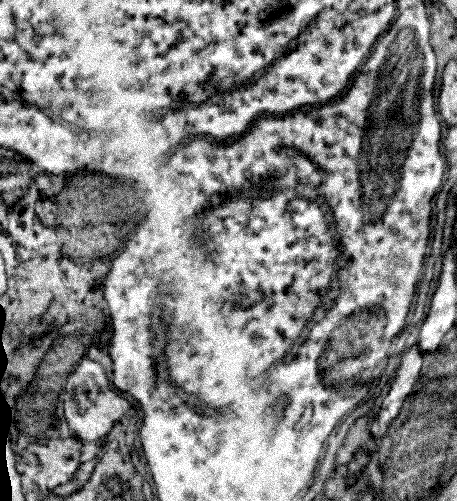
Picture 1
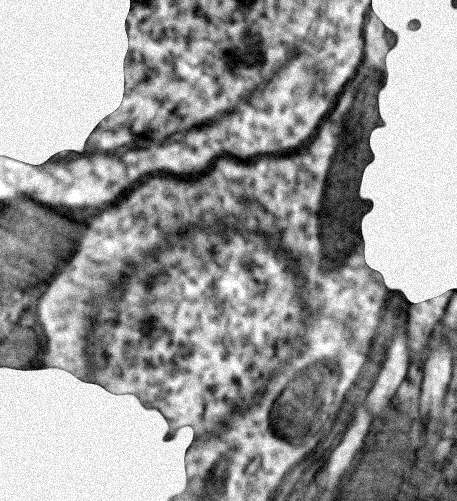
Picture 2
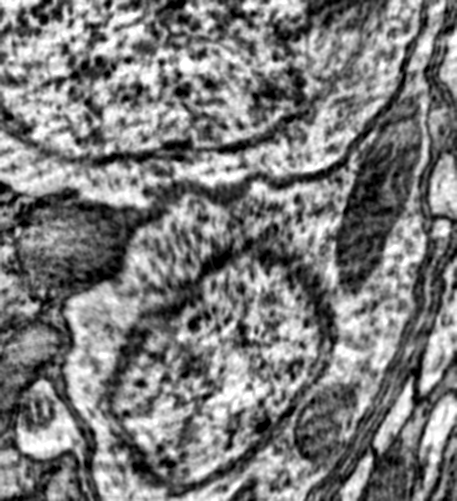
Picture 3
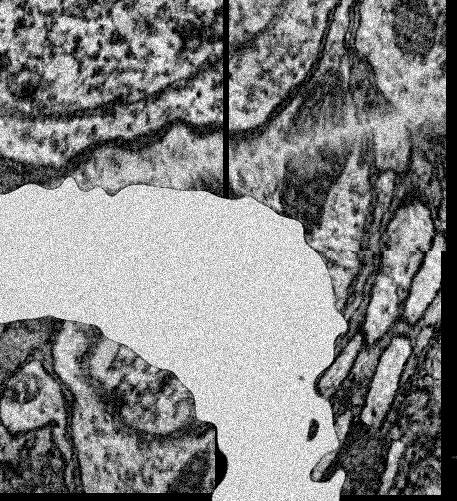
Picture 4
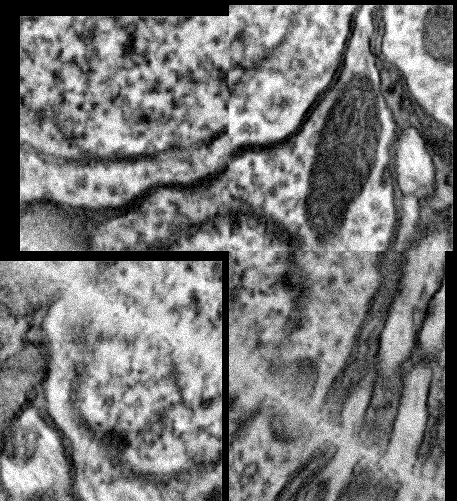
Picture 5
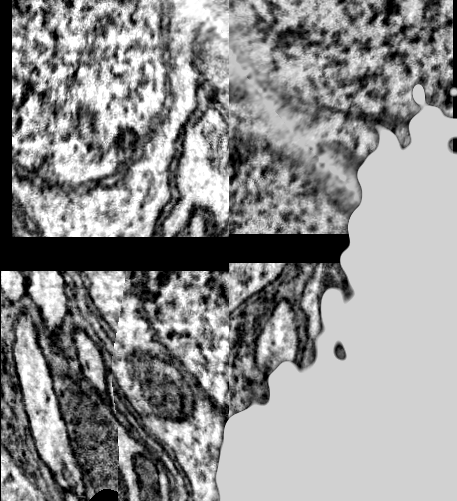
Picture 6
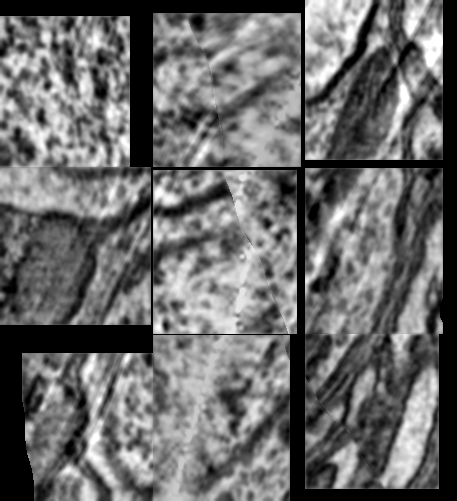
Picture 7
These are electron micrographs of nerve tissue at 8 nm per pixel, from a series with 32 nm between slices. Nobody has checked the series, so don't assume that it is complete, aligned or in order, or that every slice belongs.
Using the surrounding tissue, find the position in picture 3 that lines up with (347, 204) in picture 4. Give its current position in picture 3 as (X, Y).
(406, 246)

